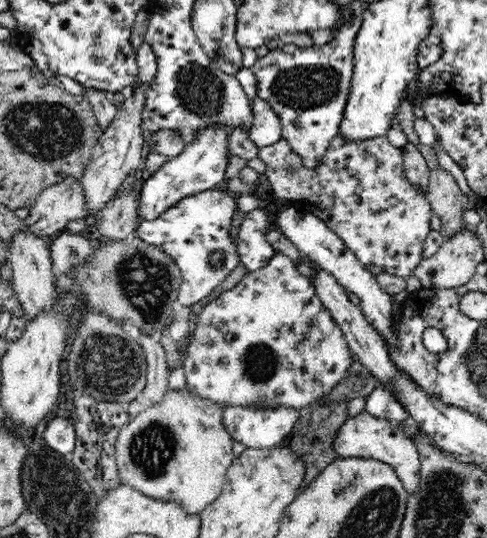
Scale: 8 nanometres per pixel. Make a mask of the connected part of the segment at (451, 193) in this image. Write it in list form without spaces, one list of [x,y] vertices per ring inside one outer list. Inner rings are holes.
[[[439,167],[436,170],[430,170],[428,179],[430,179],[430,182],[428,182],[426,196],[433,212],[439,216],[442,224],[438,232],[448,239],[454,236],[456,232],[460,232],[462,228],[470,230],[470,226],[466,226],[462,217],[464,212],[462,206],[464,206],[466,199],[454,177],[445,169]]]

